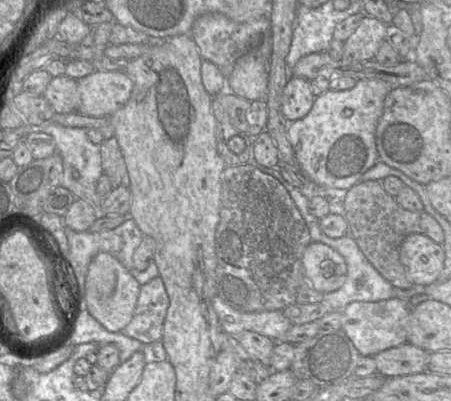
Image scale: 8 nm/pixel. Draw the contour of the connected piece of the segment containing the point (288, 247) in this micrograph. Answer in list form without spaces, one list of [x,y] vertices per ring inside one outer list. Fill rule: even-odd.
[[[250,163],[238,166],[226,166],[221,175],[221,204],[220,219],[215,233],[215,252],[217,266],[215,270],[215,282],[217,295],[229,306],[244,313],[254,313],[261,311],[283,310],[285,307],[294,304],[316,304],[323,301],[323,293],[315,290],[308,282],[302,263],[302,258],[306,247],[311,243],[309,229],[296,207],[294,201],[286,188],[273,176],[261,171]]]

